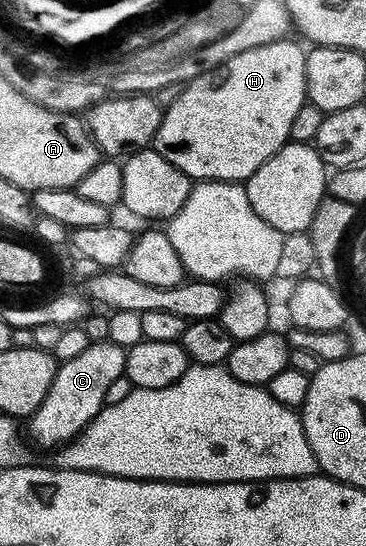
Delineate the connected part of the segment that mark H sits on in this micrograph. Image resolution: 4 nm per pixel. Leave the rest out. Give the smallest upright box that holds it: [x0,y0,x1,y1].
[155,39,307,183]

